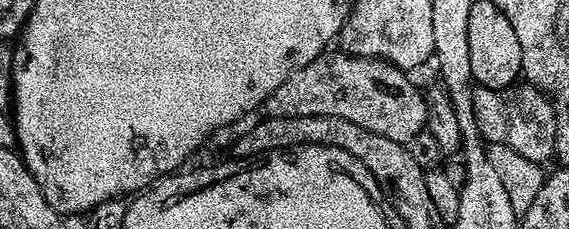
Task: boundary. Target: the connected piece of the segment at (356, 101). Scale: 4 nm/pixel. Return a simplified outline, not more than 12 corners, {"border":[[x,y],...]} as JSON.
{"border":[[327,53],[271,119],[338,117],[403,145],[428,127],[407,72]]}

